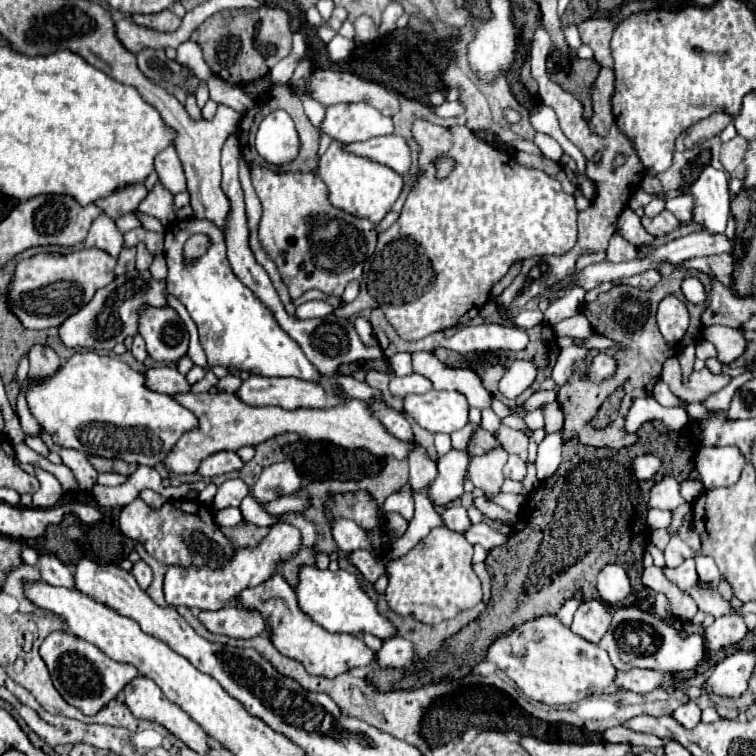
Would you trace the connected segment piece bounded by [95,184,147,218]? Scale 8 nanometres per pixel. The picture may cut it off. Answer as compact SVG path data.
M143 184L123 186L121 190L115 190L113 194L105 196L105 198L99 198L95 204L97 204L99 208L103 208L103 212L105 212L109 218L117 218L117 216L121 216L121 214L133 212L145 196L147 196L147 188L145 188Z

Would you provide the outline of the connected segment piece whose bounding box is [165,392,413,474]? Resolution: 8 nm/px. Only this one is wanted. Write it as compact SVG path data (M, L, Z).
M211 392L177 394L175 400L199 418L199 428L183 434L165 460L165 466L175 474L197 472L197 466L215 452L221 450L235 452L241 446L257 446L265 440L271 440L287 432L295 432L307 440L331 442L345 450L365 448L375 456L393 456L397 460L405 460L409 450L413 450L413 442L401 442L399 438L393 438L389 430L385 430L383 422L373 414L371 406L365 400L351 400L347 404L329 410L313 410L313 408L281 410L281 406L245 406L245 402L241 402L241 398L237 396L217 396Z

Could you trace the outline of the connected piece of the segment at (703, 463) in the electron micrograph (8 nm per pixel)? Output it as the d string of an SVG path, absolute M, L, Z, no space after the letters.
M737 446L703 448L695 458L699 480L703 482L705 490L735 484L745 464L747 460L741 456Z

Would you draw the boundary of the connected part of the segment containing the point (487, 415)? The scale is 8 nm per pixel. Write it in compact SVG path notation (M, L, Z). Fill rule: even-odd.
M485 408L485 410L481 410L481 424L483 424L485 430L489 430L491 434L497 436L497 428L499 428L501 420L499 420L499 416L491 408Z

